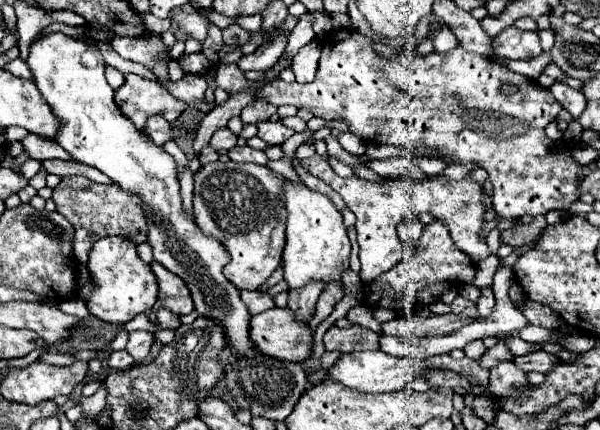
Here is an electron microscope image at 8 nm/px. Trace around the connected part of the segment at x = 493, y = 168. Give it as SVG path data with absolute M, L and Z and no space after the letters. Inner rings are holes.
M355 29L332 30L322 42L321 65L317 69L315 81L307 85L285 83L281 79L273 81L249 81L245 71L237 63L215 63L215 87L227 91L229 95L241 91L253 91L253 99L263 99L271 105L293 105L315 113L325 121L343 121L349 133L357 135L365 143L395 145L401 149L433 149L437 157L447 165L467 165L475 163L487 171L493 185L493 205L501 217L521 219L523 215L545 215L551 209L567 211L577 199L577 181L583 177L583 167L572 159L569 148L555 155L555 147L545 135L549 119L555 119L555 97L549 89L541 87L537 81L523 77L495 59L479 53L465 51L461 43L449 53L429 53L427 57L417 57L415 53L401 53L391 59L379 57L371 49L371 41L357 33ZM501 83L517 85L515 95L499 93Z

